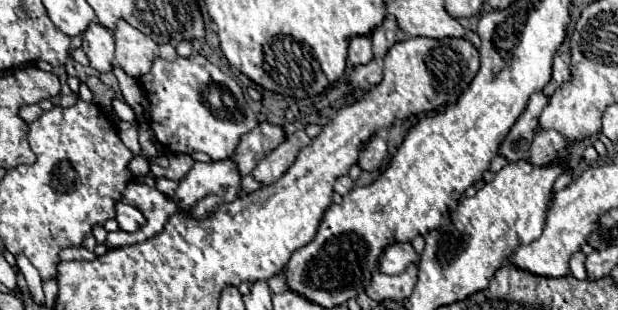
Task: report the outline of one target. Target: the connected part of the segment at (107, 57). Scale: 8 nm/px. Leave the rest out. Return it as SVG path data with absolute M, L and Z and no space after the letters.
M91 23L91 27L83 33L83 51L95 71L111 73L115 53L115 41L111 31L107 31L99 23Z

